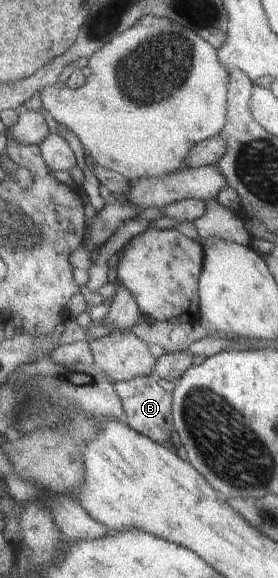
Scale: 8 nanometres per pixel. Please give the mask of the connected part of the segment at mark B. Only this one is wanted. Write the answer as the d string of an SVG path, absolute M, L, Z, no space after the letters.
M152 375L147 378L136 378L129 382L116 382L113 387L116 388L118 395L120 395L123 401L123 406L126 412L124 421L138 433L144 434L152 439L152 441L164 445L164 443L170 441L172 431L176 431L173 416L173 394L164 391L164 389L160 387L158 380L158 377Z

